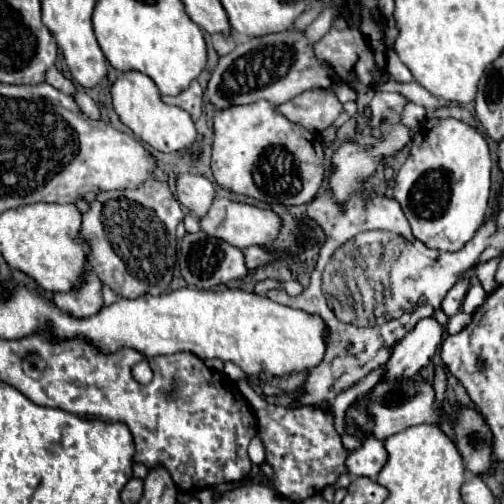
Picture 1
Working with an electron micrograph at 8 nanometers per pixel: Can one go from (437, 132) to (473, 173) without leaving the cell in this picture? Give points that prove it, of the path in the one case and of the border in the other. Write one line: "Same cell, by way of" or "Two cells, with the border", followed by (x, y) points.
Same cell, by way of (457, 152)

